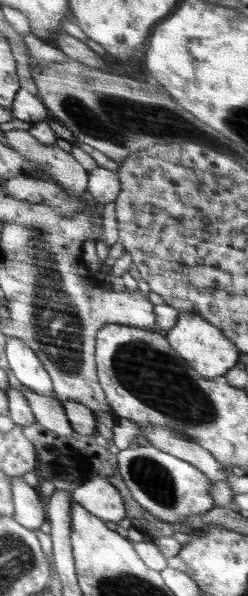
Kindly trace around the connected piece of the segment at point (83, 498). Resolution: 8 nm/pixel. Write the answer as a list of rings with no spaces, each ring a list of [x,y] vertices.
[[[93,477],[73,492],[76,504],[84,505],[93,515],[106,522],[124,519],[125,501],[118,489],[108,479]]]

